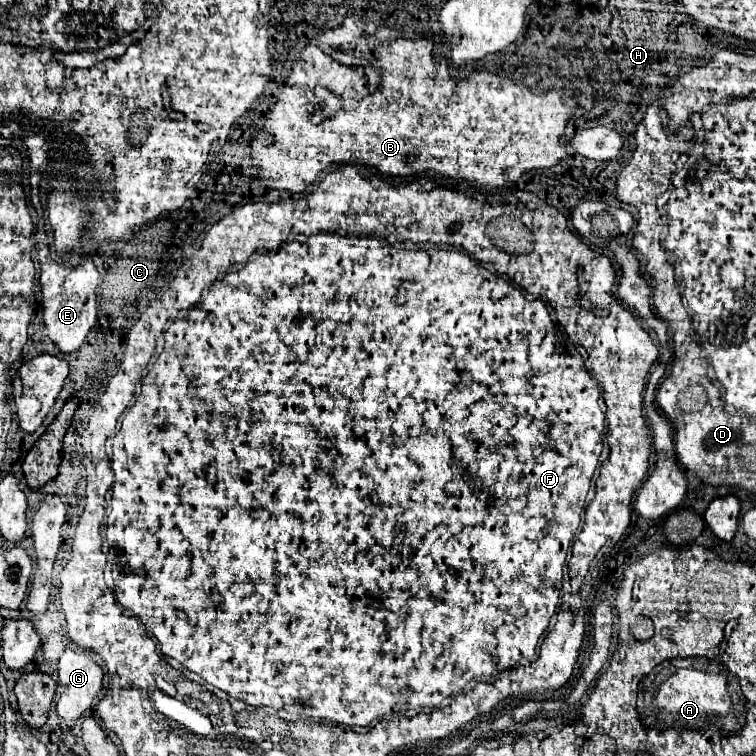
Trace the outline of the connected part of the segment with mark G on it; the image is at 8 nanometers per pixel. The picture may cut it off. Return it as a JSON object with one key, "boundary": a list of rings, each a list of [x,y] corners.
{"boundary":[[[66,650],[66,652],[62,654],[62,658],[59,659],[56,670],[58,683],[56,682],[56,692],[54,692],[50,709],[55,707],[58,716],[69,725],[78,721],[80,716],[84,716],[88,710],[92,710],[94,700],[98,698],[98,694],[100,694],[102,688],[104,688],[104,682],[102,682],[102,680],[104,680],[104,672],[102,672],[102,668],[100,668],[96,662],[92,662],[90,656],[88,656],[86,652],[82,652],[82,650]]]}

